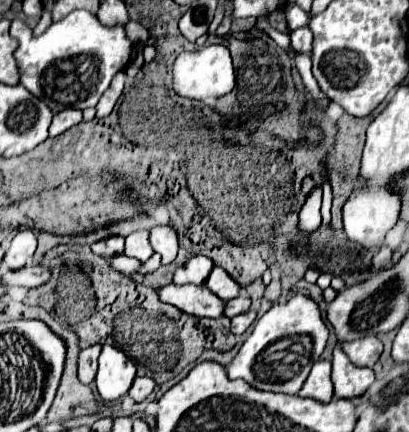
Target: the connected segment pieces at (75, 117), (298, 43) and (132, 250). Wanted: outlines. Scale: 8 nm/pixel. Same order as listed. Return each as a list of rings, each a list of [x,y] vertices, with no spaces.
[[[62,110],[54,114],[54,120],[50,124],[50,136],[58,136],[78,122],[82,122],[82,110]]]
[[[308,26],[292,30],[290,32],[290,40],[292,40],[292,46],[294,46],[296,52],[310,54],[310,50],[312,50],[312,32],[310,32]]]
[[[138,230],[130,236],[126,236],[126,250],[124,252],[132,258],[138,258],[138,260],[146,262],[154,254],[154,250],[148,242],[148,230]]]

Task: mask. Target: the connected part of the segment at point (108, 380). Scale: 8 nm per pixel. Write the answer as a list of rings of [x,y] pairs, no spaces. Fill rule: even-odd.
[[[104,344],[102,354],[98,358],[98,374],[96,386],[102,400],[118,400],[128,394],[134,378],[136,378],[136,364],[118,348]]]

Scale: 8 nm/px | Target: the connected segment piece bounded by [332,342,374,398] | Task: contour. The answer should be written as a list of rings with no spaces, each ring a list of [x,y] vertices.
[[[338,342],[332,360],[332,382],[334,382],[334,394],[338,398],[352,398],[368,390],[368,386],[374,382],[374,372],[370,368],[352,366],[350,358],[344,354]]]

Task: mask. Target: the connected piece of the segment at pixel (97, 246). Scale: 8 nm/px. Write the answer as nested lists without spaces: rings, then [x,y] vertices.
[[[108,236],[108,238],[102,238],[98,242],[94,242],[90,246],[98,256],[112,256],[112,254],[118,254],[124,250],[124,236]]]

